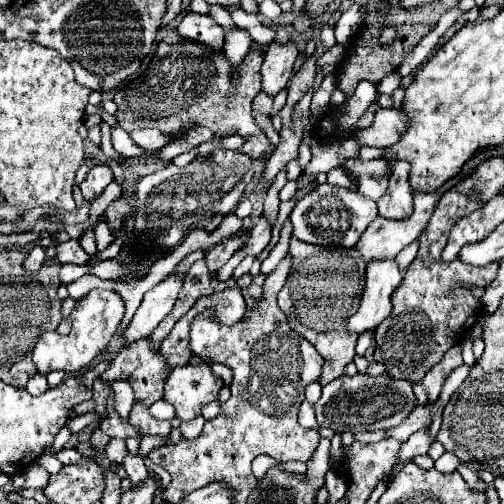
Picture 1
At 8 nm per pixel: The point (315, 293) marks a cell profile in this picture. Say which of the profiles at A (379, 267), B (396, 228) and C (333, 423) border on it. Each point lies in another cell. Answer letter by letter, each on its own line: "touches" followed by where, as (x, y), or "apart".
A: touches (358, 305)
B: touches (361, 254)
C: touches (333, 380)

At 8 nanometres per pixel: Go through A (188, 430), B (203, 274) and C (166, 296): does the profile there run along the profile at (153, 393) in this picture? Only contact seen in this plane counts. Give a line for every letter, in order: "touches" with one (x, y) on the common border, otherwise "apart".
A: apart
B: touches (152, 345)
C: touches (136, 341)

